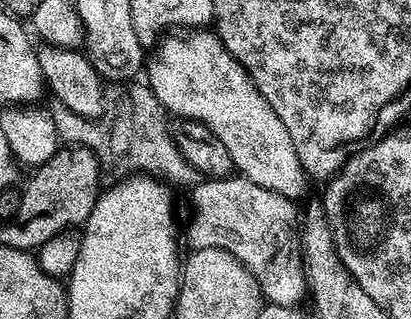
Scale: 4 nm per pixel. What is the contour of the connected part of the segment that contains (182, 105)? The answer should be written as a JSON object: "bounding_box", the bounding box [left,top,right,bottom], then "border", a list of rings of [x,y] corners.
{"bounding_box":[145,30,312,202],"border":[[[190,30],[187,32],[190,32],[187,34],[187,36],[168,36],[172,34],[166,34],[161,37],[157,41],[156,46],[158,46],[158,49],[155,50],[154,52],[154,57],[151,58],[150,60],[150,69],[147,70],[145,79],[148,81],[148,87],[151,92],[153,92],[154,97],[157,98],[161,102],[162,105],[166,108],[167,113],[173,114],[175,112],[175,117],[181,118],[183,120],[199,120],[200,123],[202,123],[204,126],[208,126],[208,130],[212,130],[212,134],[216,134],[216,138],[220,138],[220,142],[224,142],[224,146],[228,149],[228,158],[232,158],[232,162],[234,163],[235,169],[241,175],[245,176],[247,180],[251,180],[252,182],[256,182],[256,186],[264,186],[268,190],[272,190],[276,194],[280,194],[284,198],[288,198],[289,200],[295,201],[295,202],[302,202],[302,199],[305,198],[306,196],[306,191],[309,190],[310,184],[312,184],[311,177],[307,176],[306,171],[302,168],[302,163],[300,162],[300,158],[296,154],[296,146],[292,142],[292,137],[289,136],[288,130],[284,130],[284,122],[280,122],[280,118],[276,114],[276,110],[272,110],[272,106],[268,106],[268,98],[264,98],[264,94],[260,94],[260,90],[255,86],[255,84],[252,82],[252,78],[250,75],[247,74],[247,72],[244,70],[244,66],[240,66],[240,62],[236,62],[236,58],[232,58],[232,54],[230,53],[227,48],[225,48],[222,44],[222,39],[217,36],[213,31],[206,32],[210,30]]]}

